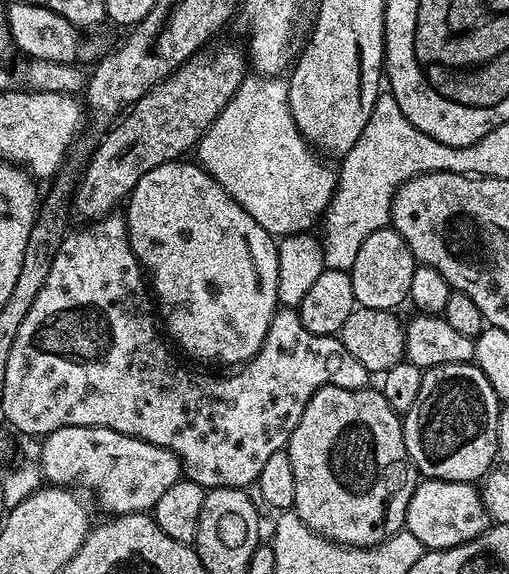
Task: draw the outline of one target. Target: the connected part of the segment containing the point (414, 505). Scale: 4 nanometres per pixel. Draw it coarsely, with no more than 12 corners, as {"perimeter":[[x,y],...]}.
{"perimeter":[[425,478],[406,529],[426,549],[479,538],[489,523],[472,483]]}

